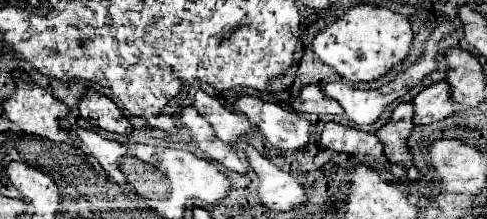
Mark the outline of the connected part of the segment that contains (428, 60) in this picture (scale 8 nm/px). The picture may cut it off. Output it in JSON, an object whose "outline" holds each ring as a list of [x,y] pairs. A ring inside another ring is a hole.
{"outline":[[[432,35],[432,39],[430,39],[430,41],[426,43],[426,47],[424,47],[424,57],[422,57],[420,61],[416,61],[416,63],[414,63],[406,73],[402,73],[398,79],[394,79],[394,81],[388,83],[388,85],[382,85],[380,89],[354,89],[354,87],[348,87],[348,85],[344,85],[344,83],[328,83],[328,85],[324,87],[324,93],[326,93],[328,97],[336,99],[336,101],[342,105],[342,109],[346,111],[346,115],[348,115],[350,121],[354,121],[356,125],[370,125],[370,123],[374,123],[374,121],[380,119],[382,111],[384,111],[390,103],[394,103],[398,97],[406,95],[406,93],[408,93],[414,85],[418,85],[428,73],[438,71],[434,41],[436,41],[436,39],[434,39],[434,35]]]}

